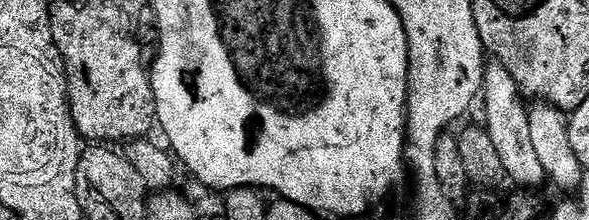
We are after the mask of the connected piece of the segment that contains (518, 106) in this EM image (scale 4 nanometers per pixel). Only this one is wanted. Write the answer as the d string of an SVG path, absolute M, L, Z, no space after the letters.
M490 62L486 65L486 77L482 80L482 87L484 89L484 100L486 96L486 120L484 119L484 126L488 130L488 134L492 134L492 142L496 145L496 150L500 150L500 162L504 162L504 170L506 171L507 177L512 181L515 180L515 185L521 186L526 190L538 190L538 187L543 183L544 185L547 183L548 177L546 175L546 171L544 170L544 165L540 162L539 155L536 154L536 145L532 143L532 126L530 125L530 108L528 107L527 101L524 99L521 92L518 91L518 87L516 86L516 82L512 78L512 74L508 74L508 70L504 70L504 66L497 62Z

